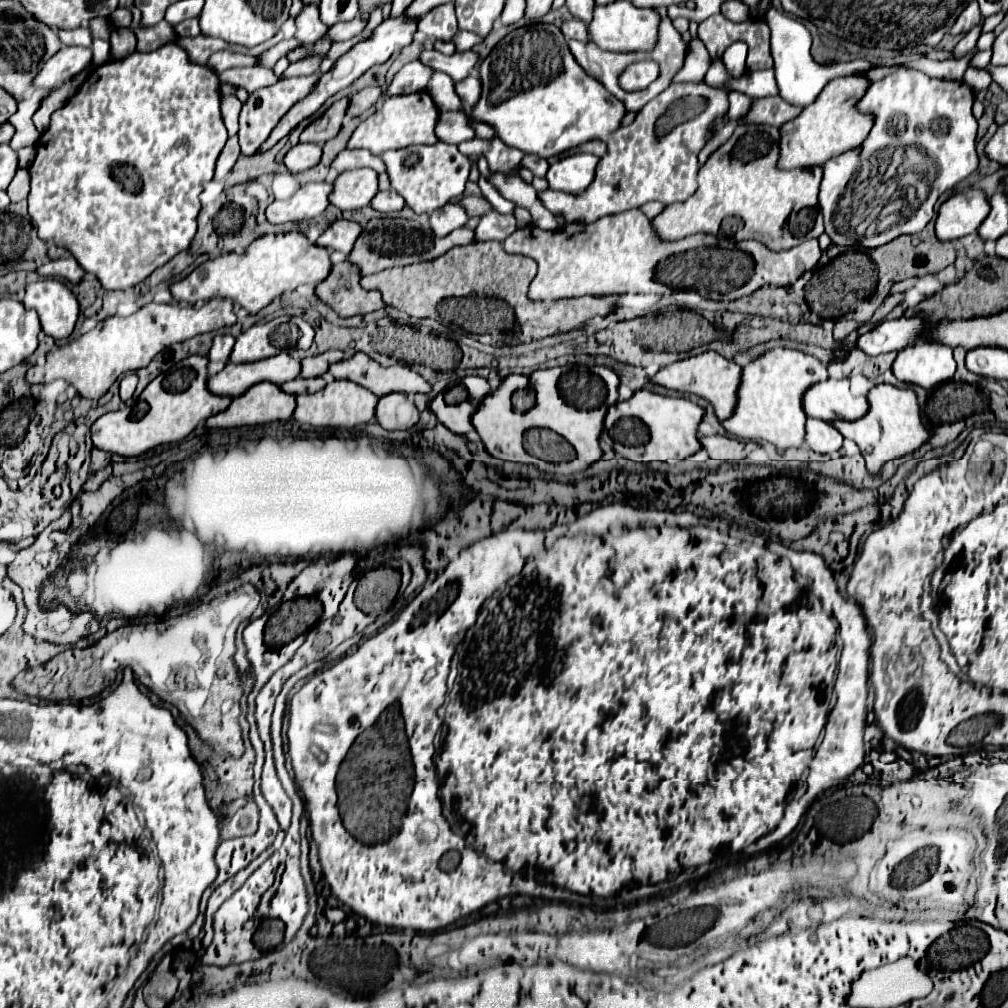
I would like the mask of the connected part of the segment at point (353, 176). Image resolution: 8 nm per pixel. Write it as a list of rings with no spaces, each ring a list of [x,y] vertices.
[[[372,168],[342,172],[330,196],[330,204],[340,210],[358,210],[370,206],[372,198],[378,194],[378,174]]]

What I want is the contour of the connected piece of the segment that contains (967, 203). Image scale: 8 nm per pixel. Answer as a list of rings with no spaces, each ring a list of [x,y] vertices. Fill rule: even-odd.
[[[966,190],[942,202],[936,218],[936,238],[946,242],[978,230],[990,206],[982,190]]]

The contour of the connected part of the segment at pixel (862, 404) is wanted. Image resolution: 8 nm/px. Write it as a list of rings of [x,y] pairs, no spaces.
[[[828,378],[824,382],[812,384],[802,396],[802,410],[810,418],[818,420],[856,420],[866,414],[868,402],[864,396],[854,396],[850,392],[850,382],[846,378]]]

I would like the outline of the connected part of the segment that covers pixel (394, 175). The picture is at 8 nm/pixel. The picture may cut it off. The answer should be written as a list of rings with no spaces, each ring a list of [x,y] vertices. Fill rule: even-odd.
[[[424,144],[424,146],[408,146],[400,150],[388,150],[382,154],[382,160],[388,166],[388,176],[392,188],[406,200],[406,204],[422,214],[432,212],[444,206],[450,200],[456,200],[464,192],[464,184],[470,174],[470,160],[460,154],[454,144]]]

